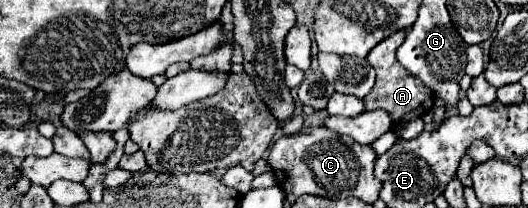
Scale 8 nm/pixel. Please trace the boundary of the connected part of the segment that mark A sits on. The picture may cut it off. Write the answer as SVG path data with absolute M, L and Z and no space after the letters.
M397 31L395 35L391 35L391 39L383 39L383 43L379 43L379 47L375 47L375 51L371 51L371 55L367 55L367 61L377 71L377 81L371 89L371 93L365 97L365 109L367 111L385 109L393 117L393 123L395 123L393 131L395 133L399 133L399 129L405 123L409 123L415 117L421 117L423 113L427 113L433 107L431 89L425 87L421 83L421 79L415 79L413 75L409 75L407 69L395 57L395 51L403 43L403 39L405 39L405 31Z

